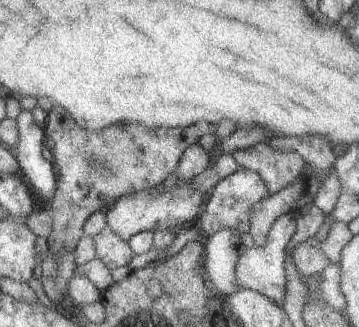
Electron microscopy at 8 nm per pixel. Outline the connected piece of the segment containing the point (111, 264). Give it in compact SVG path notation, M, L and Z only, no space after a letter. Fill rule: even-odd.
M112 230L102 231L102 234L93 236L93 240L97 258L100 258L111 270L126 266L136 256L128 246L128 242L114 234Z

